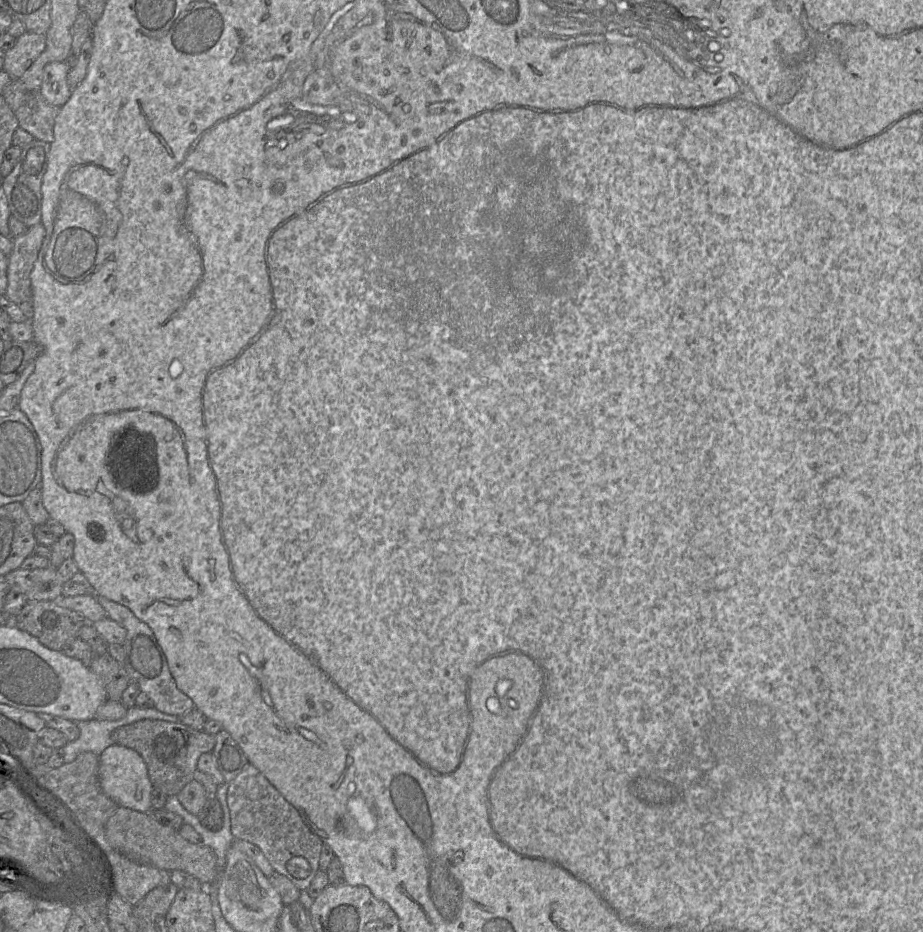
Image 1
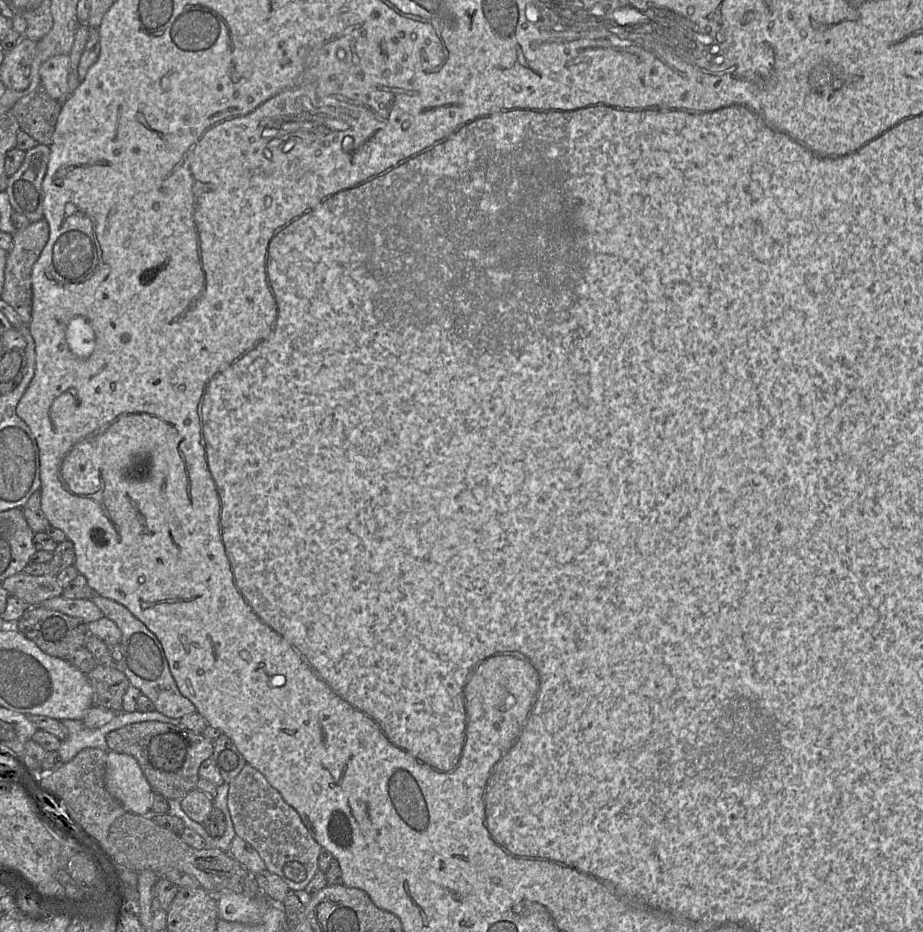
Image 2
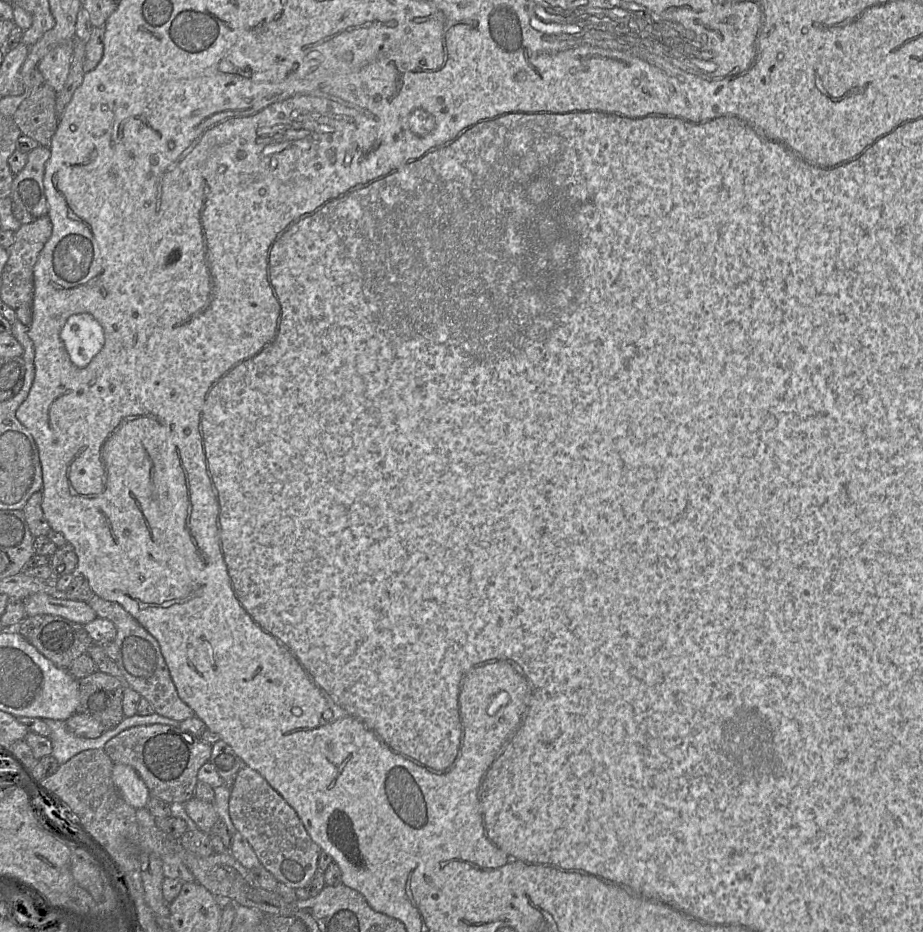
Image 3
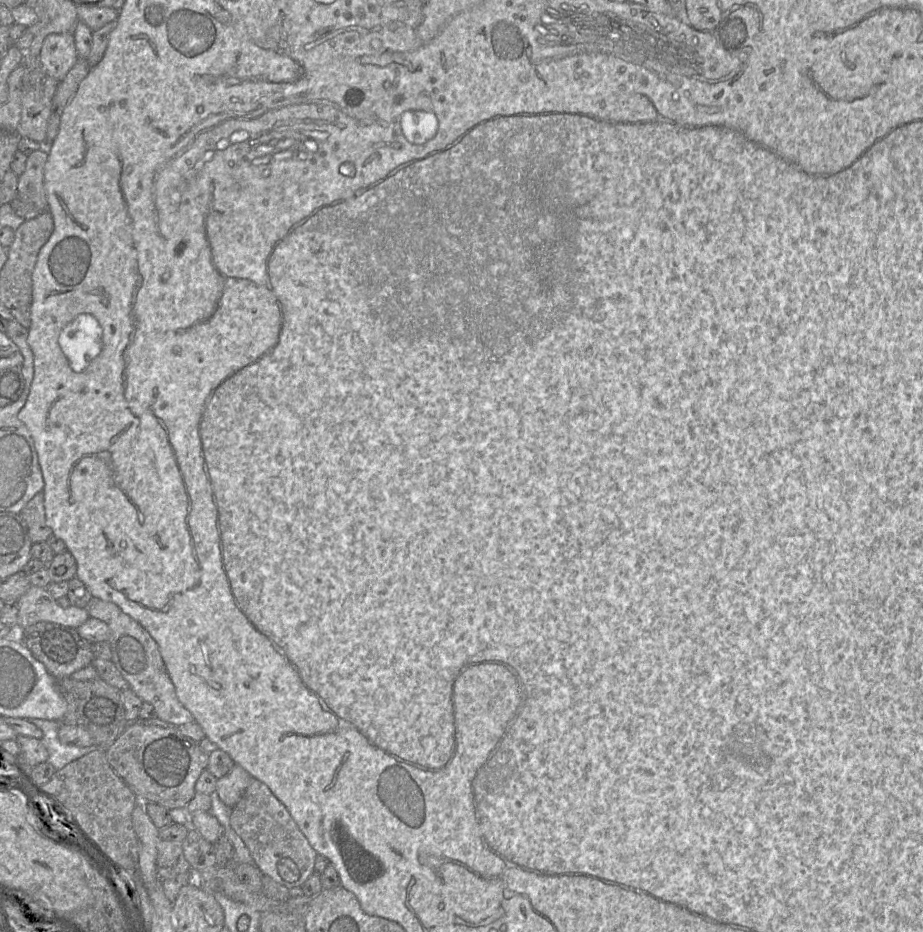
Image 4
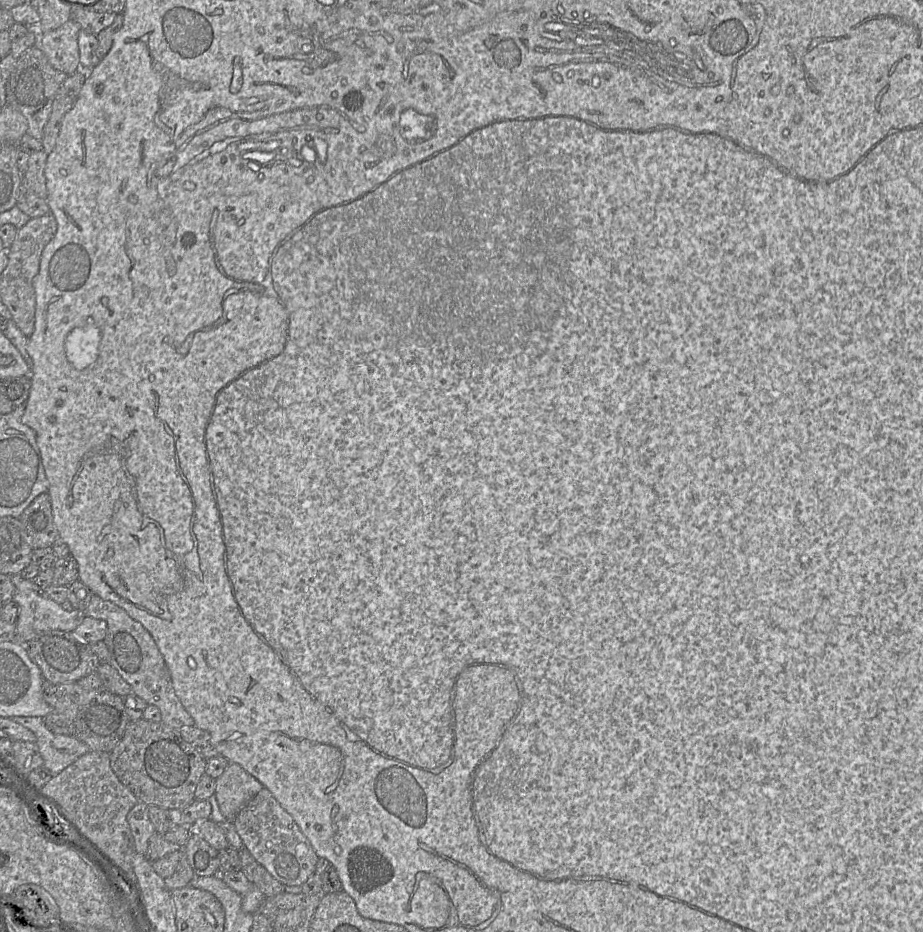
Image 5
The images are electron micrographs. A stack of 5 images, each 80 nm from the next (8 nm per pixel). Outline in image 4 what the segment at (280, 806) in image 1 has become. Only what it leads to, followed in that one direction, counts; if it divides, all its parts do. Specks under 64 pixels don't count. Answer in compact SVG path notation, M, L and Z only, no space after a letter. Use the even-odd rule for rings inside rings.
M251 778L250 784L242 798L231 809L230 825L248 847L254 864L260 869L262 874L268 875L277 883L290 889L303 885L304 882L315 873L316 850L311 846L306 836L299 829L285 805L262 781Z

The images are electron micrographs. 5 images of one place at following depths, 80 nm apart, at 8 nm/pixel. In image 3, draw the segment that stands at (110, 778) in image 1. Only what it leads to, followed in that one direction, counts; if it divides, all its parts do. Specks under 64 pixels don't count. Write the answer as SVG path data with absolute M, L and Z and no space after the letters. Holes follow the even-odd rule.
M113 765L112 780L121 797L134 809L147 807L149 791L137 772L128 765Z

